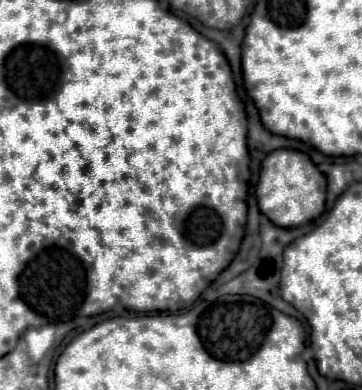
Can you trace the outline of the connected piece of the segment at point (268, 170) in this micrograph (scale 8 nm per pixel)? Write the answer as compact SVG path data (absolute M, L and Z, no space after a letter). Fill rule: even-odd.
M272 151L260 169L256 183L256 201L260 211L278 227L298 227L322 215L326 201L326 177L300 151Z

